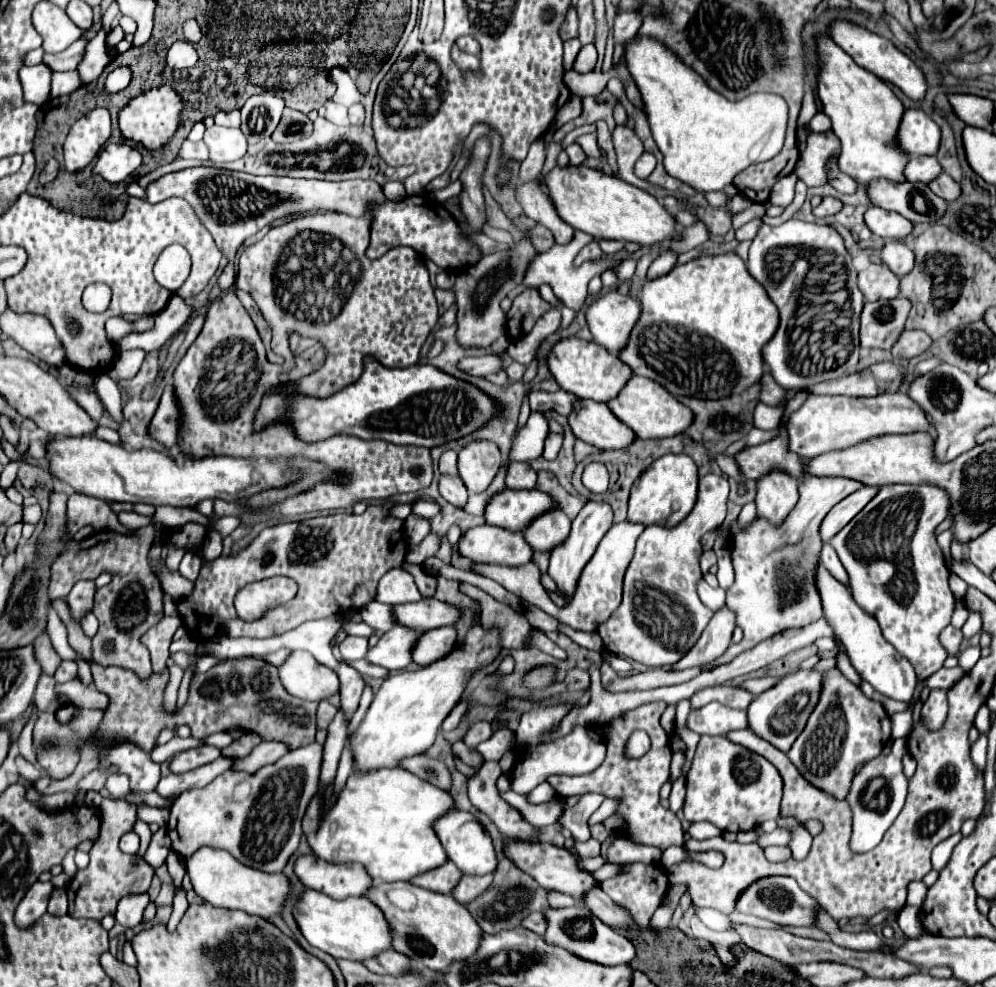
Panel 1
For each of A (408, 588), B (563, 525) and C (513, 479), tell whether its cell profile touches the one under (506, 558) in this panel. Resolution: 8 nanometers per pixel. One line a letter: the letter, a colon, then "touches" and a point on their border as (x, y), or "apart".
A: apart
B: touches (527, 542)
C: apart

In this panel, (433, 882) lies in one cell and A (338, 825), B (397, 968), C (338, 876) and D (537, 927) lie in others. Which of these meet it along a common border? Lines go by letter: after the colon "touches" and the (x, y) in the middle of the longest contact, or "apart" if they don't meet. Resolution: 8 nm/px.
A: touches (428, 870)
B: apart
C: apart
D: apart

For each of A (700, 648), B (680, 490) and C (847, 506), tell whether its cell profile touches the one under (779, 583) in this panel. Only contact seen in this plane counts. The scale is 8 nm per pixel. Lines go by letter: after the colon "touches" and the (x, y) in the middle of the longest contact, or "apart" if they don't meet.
A: touches (716, 658)
B: apart
C: touches (832, 508)

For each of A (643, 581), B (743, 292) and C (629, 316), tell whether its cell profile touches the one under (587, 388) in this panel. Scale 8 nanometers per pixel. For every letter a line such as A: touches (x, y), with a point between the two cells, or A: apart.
A: apart
B: touches (625, 363)
C: touches (604, 347)

